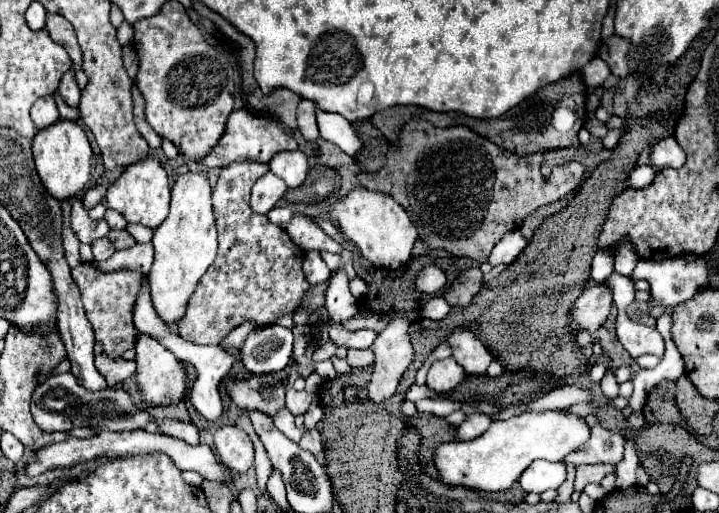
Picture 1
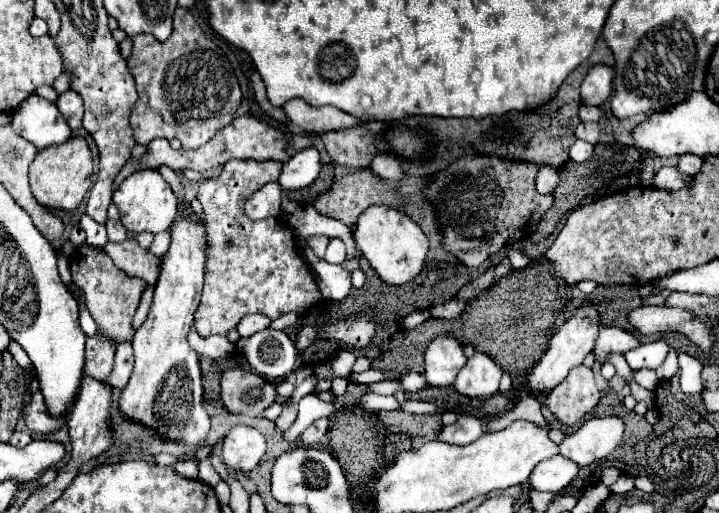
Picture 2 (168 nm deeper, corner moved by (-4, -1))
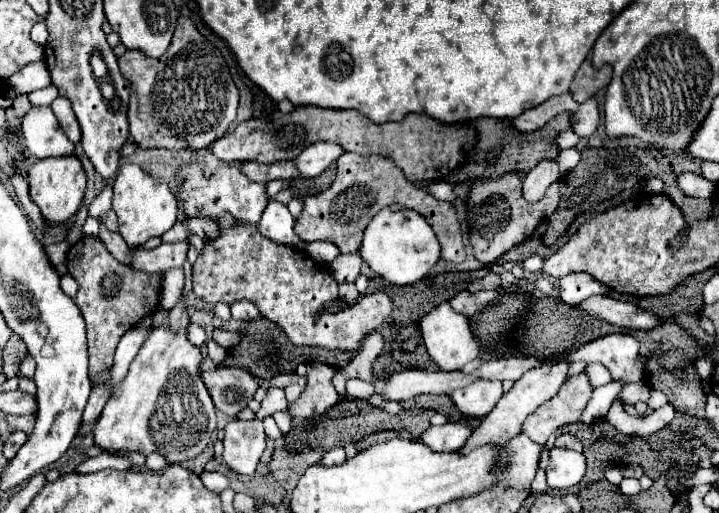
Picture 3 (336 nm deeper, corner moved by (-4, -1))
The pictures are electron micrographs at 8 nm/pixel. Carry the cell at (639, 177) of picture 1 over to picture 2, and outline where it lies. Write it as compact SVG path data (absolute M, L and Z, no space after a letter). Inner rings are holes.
M660 168L658 172L654 172L654 178L652 178L652 184L654 188L664 188L664 190L678 190L678 188L684 188L684 184L690 182L690 176L678 172L676 168Z

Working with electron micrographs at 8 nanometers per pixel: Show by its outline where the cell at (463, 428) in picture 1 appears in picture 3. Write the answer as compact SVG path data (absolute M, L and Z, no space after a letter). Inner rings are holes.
M456 422L444 426L430 426L420 434L418 440L426 444L432 452L454 452L462 448L468 436L470 436L470 428Z

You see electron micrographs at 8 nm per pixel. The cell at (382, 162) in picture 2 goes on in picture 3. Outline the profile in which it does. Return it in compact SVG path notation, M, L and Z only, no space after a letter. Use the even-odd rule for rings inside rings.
M438 180L438 182L428 184L428 186L424 186L424 190L430 190L434 198L444 200L444 202L450 202L450 204L454 204L454 200L456 200L454 186L450 182L444 182L444 180Z

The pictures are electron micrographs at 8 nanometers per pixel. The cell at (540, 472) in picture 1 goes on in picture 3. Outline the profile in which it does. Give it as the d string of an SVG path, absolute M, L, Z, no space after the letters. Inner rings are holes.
M552 448L546 466L550 488L570 488L576 486L586 472L586 458L576 450Z

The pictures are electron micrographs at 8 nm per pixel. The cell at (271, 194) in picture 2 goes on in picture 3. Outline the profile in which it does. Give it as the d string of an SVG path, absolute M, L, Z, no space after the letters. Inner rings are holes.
M188 162L188 164L180 166L178 180L180 180L180 186L178 186L176 198L182 202L186 216L216 218L216 216L228 212L240 222L256 224L260 220L262 208L266 206L266 200L268 200L264 184L246 180L246 176L238 168L238 162L220 162L220 166L216 168L216 172L210 178L206 178L202 174L198 162Z

